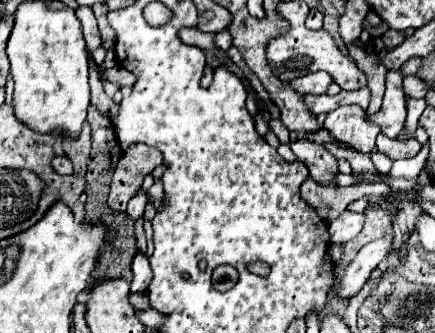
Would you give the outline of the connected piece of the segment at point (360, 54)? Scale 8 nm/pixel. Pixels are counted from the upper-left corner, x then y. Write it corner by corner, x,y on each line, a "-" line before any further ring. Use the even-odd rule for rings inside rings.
345,44
349,55
355,60
358,68
366,75
367,87
371,92
371,101
367,112
374,114
380,110
382,99
385,93
386,67
376,57
368,55
365,49
353,44

